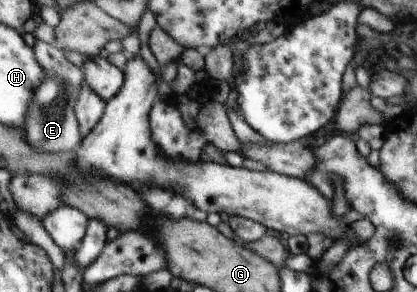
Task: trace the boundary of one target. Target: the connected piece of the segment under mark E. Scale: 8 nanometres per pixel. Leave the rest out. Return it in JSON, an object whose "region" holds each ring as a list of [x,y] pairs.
{"region":[[[35,41],[33,52],[41,68],[45,68],[46,77],[42,84],[34,90],[30,109],[24,112],[24,130],[26,139],[36,150],[43,152],[67,152],[75,149],[80,143],[81,136],[74,115],[74,104],[80,87],[84,84],[82,70],[75,66],[69,57],[56,45],[43,41]]]}

